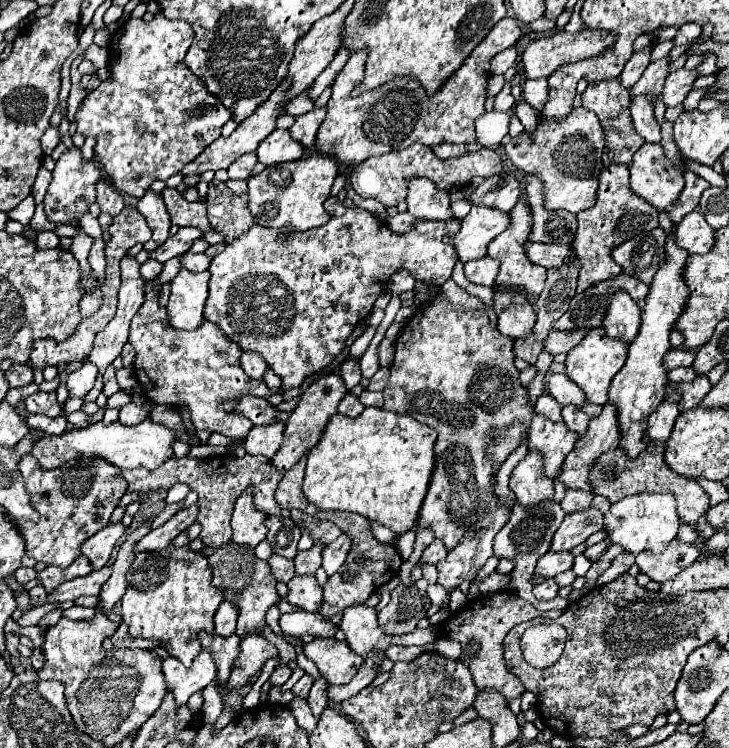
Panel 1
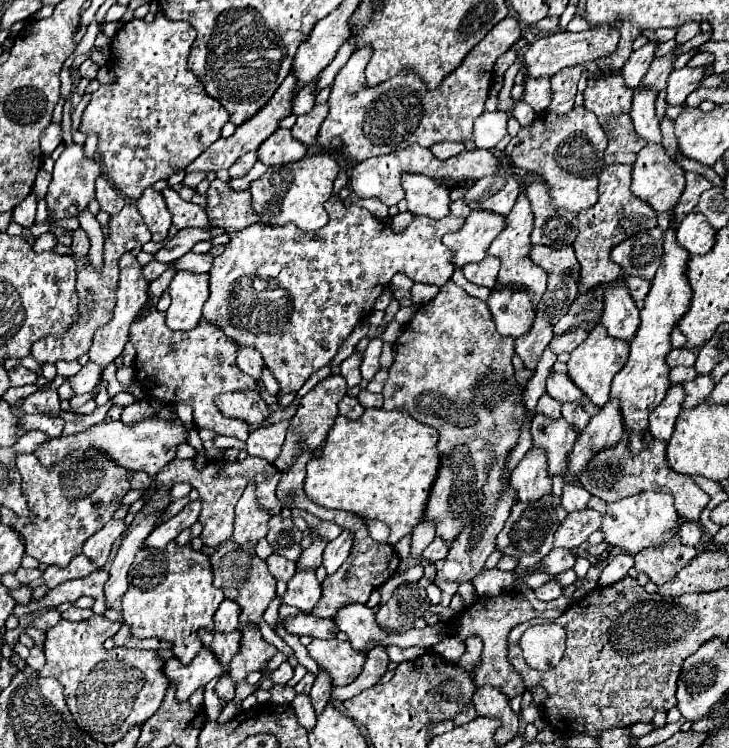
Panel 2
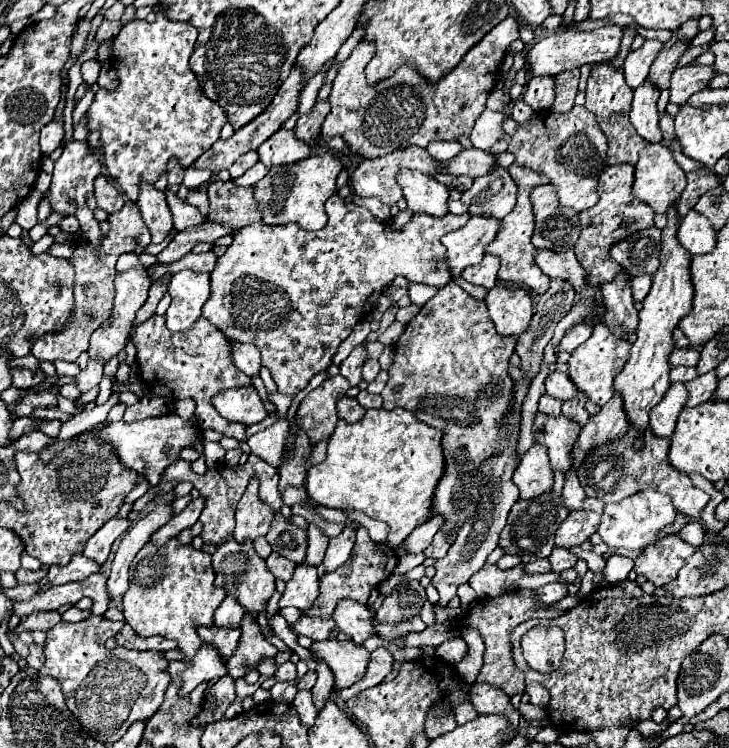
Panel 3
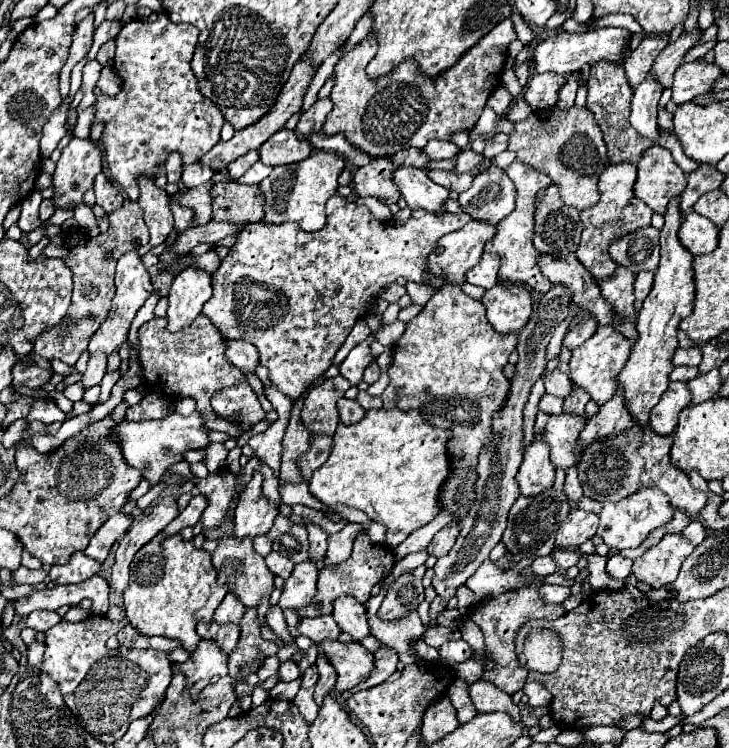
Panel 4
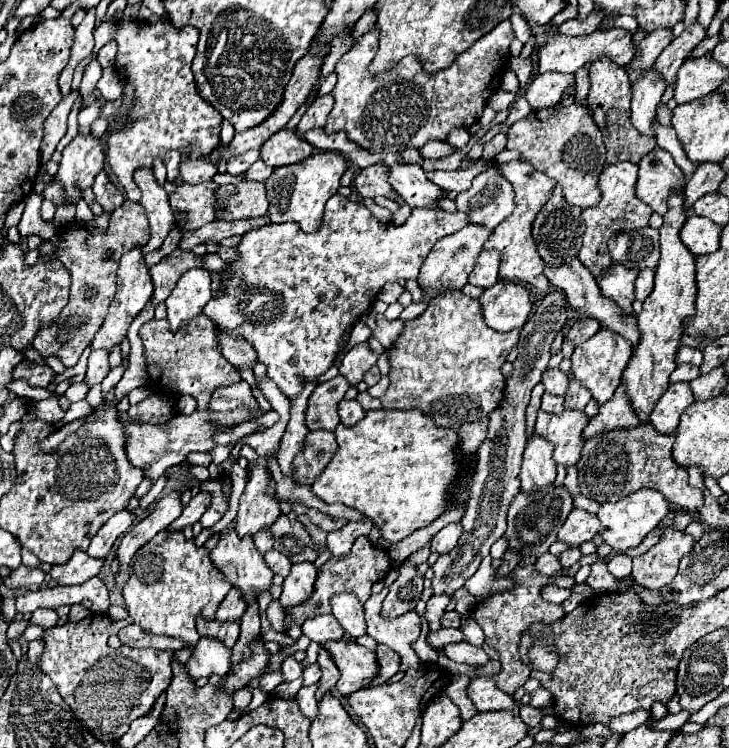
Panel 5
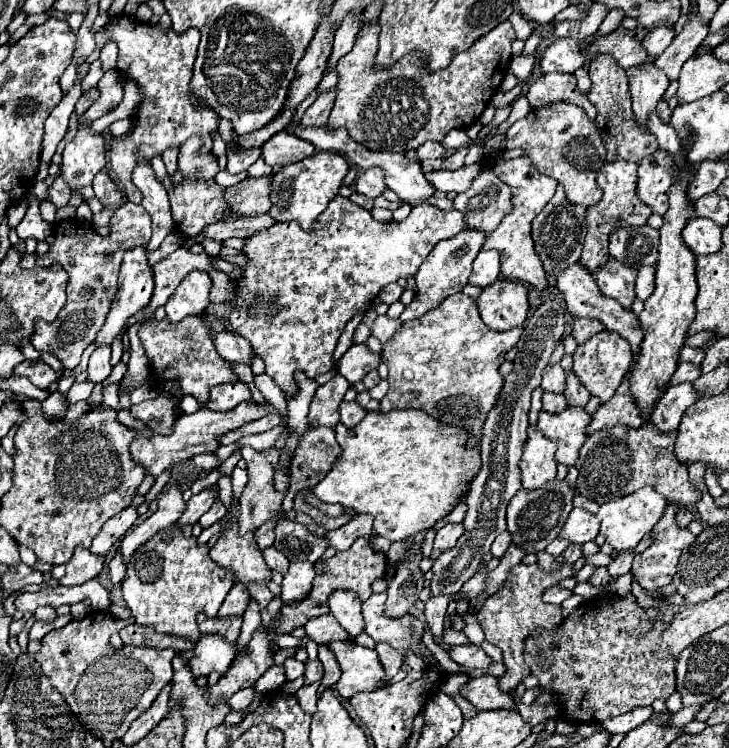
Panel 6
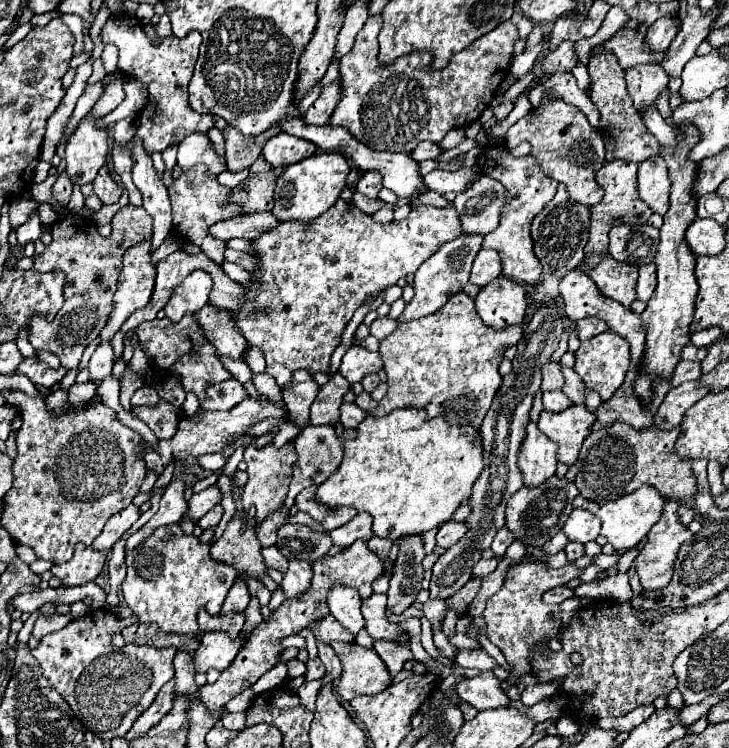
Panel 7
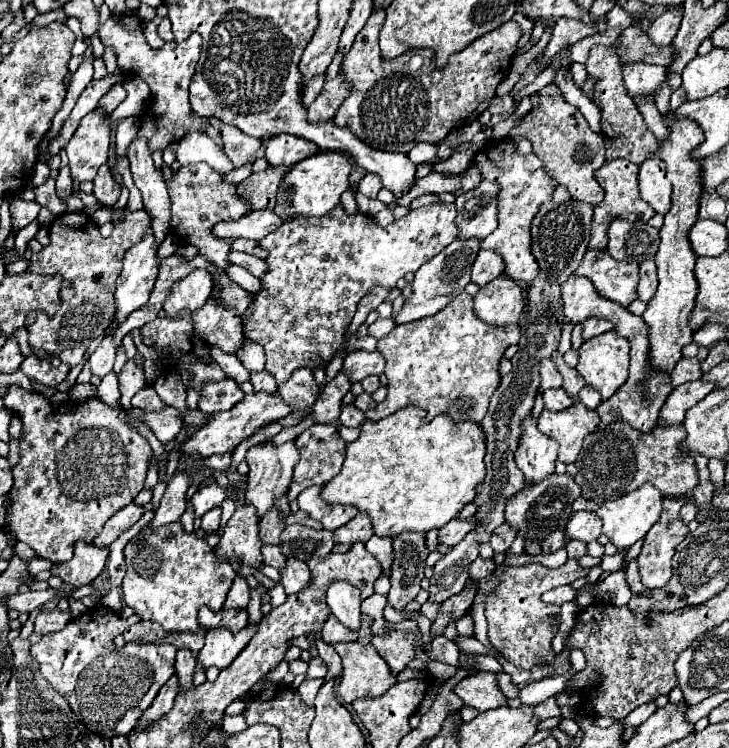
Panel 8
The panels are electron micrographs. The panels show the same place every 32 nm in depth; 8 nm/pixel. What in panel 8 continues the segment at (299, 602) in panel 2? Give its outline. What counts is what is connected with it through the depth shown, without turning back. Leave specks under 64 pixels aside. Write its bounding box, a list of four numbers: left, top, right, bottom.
[282,558,312,596]

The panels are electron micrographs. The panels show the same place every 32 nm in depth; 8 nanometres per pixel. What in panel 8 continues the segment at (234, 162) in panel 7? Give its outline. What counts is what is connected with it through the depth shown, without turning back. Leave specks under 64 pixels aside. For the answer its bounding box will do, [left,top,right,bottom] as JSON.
[220,124,262,168]

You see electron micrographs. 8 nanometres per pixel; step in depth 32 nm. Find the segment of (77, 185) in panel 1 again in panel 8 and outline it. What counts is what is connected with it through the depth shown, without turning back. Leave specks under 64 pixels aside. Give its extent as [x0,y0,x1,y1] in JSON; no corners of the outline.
[66,112,110,184]

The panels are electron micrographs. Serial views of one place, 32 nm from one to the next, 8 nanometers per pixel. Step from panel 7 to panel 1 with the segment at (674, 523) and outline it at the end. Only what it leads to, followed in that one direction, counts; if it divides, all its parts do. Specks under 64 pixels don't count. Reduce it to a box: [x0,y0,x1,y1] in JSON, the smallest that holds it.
[636,540,702,584]

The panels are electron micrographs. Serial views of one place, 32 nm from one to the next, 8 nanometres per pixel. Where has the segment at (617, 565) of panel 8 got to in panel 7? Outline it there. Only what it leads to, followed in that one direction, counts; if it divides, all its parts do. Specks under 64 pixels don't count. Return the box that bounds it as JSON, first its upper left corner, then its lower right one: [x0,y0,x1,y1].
[592,554,620,570]

